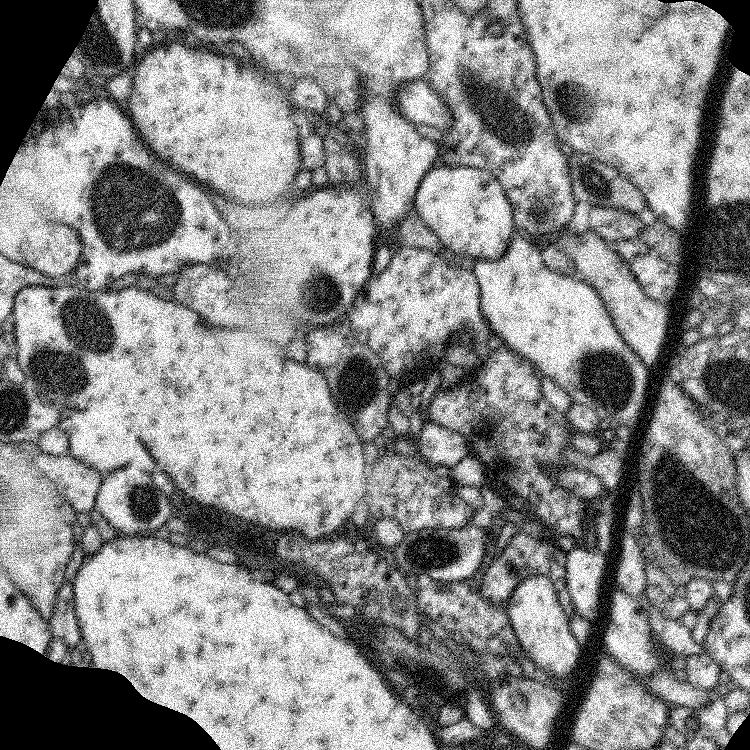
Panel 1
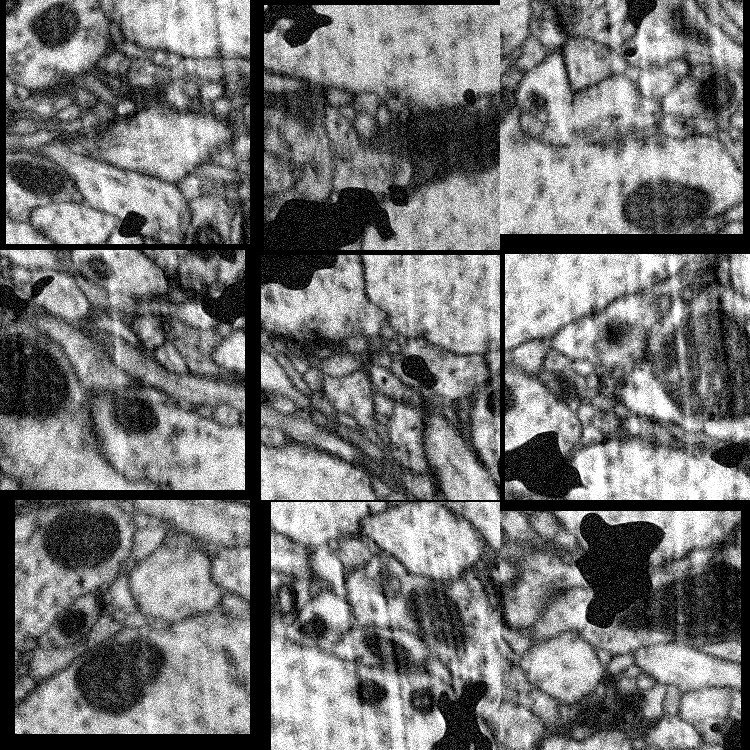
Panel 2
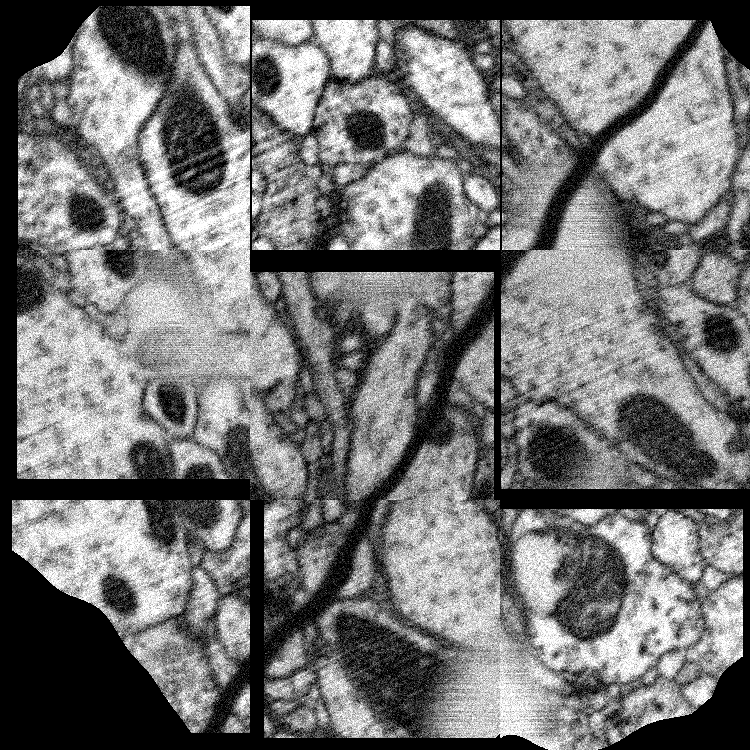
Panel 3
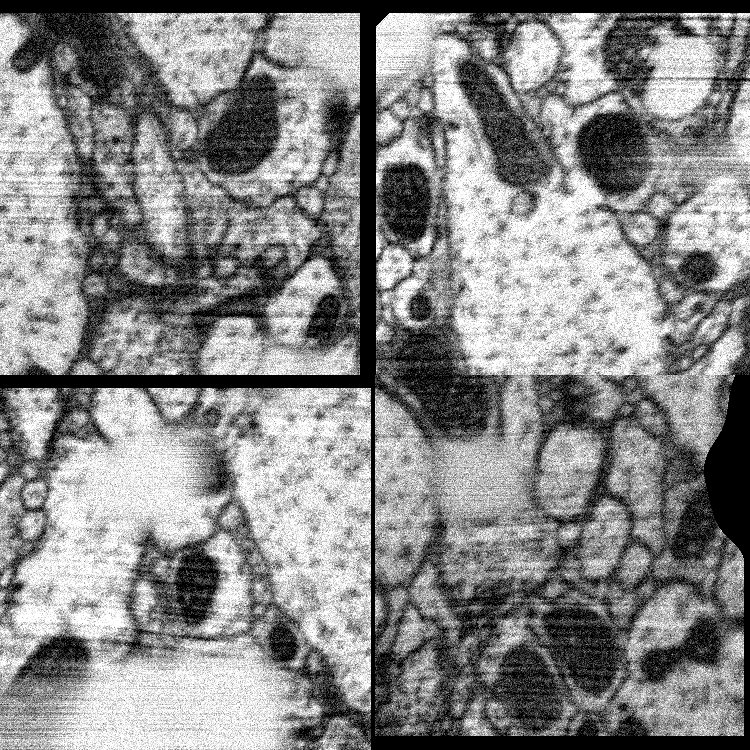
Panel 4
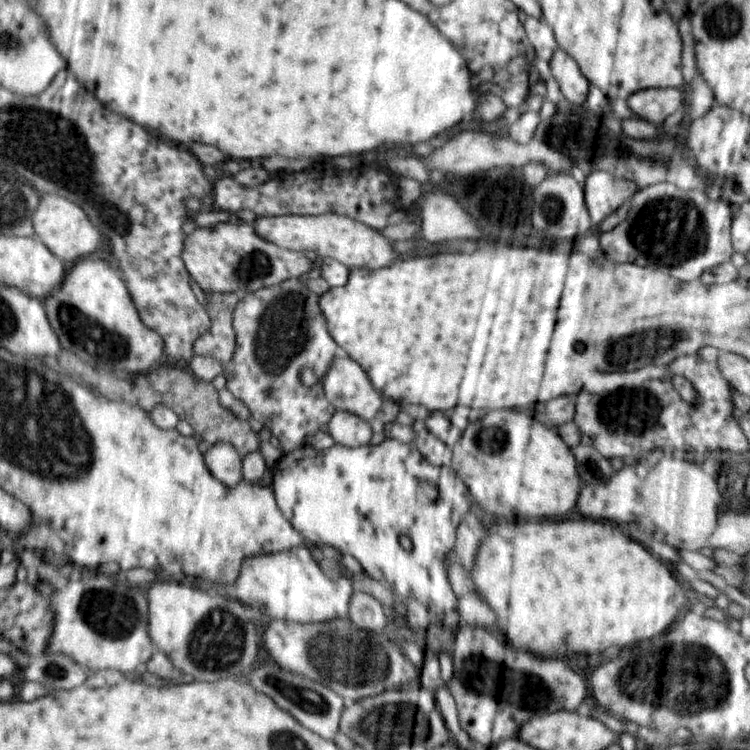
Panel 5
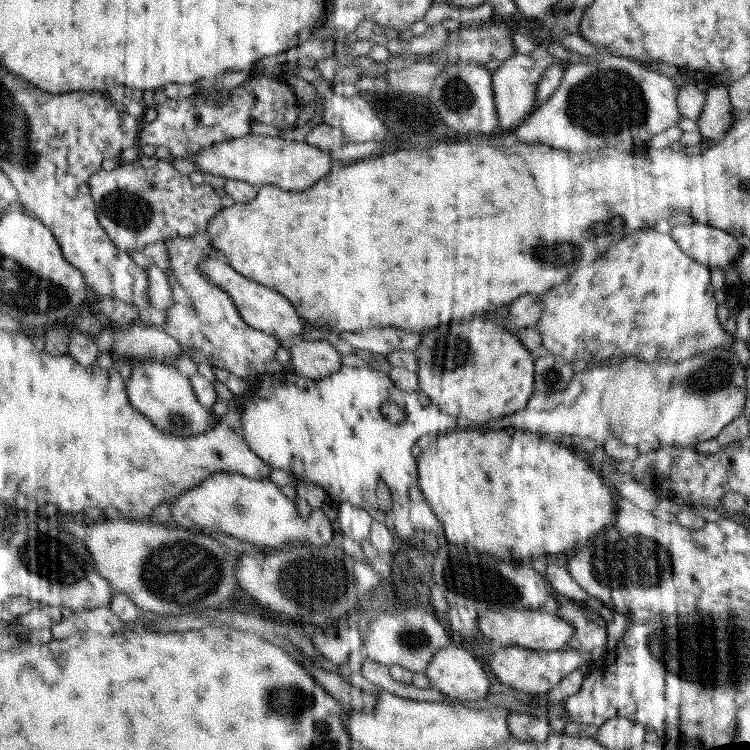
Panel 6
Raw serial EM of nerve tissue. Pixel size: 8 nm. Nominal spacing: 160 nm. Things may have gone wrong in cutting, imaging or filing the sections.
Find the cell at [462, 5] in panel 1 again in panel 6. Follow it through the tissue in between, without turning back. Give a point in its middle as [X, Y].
[455, 672]

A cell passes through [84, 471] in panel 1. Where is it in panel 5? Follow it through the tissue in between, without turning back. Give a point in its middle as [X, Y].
[605, 194]

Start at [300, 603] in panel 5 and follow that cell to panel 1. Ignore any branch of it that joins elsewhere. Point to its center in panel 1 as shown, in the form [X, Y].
[466, 205]

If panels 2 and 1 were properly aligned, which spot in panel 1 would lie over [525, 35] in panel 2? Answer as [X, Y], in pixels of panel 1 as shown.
[122, 556]

